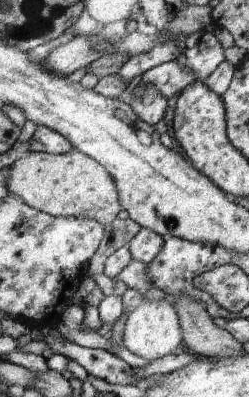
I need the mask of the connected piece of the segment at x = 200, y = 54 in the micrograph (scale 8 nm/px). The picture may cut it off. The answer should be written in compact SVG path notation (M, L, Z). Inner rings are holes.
M201 30L190 34L185 45L184 63L197 73L197 80L205 82L225 61L225 51L214 33Z

